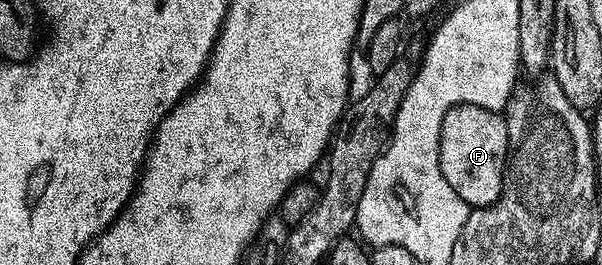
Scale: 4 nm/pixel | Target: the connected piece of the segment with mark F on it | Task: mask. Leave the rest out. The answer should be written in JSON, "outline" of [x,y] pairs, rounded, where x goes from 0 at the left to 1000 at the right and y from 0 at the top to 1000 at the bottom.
{"outline":[[[762,392],[752,415],[746,415],[746,430],[739,430],[739,445],[733,460],[733,536],[729,540],[729,608],[733,611],[733,657],[739,657],[739,687],[746,687],[746,702],[752,702],[752,717],[759,717],[759,732],[786,785],[804,785],[819,762],[826,762],[826,747],[836,713],[836,649],[842,634],[842,457],[831,426],[814,423],[804,408],[794,408],[784,392]]]}

